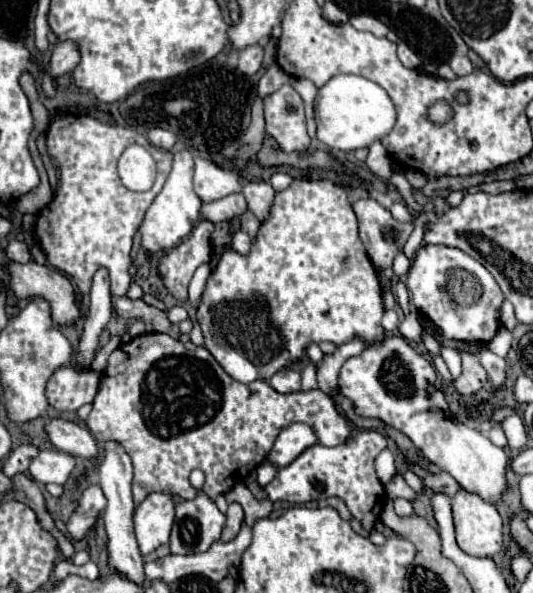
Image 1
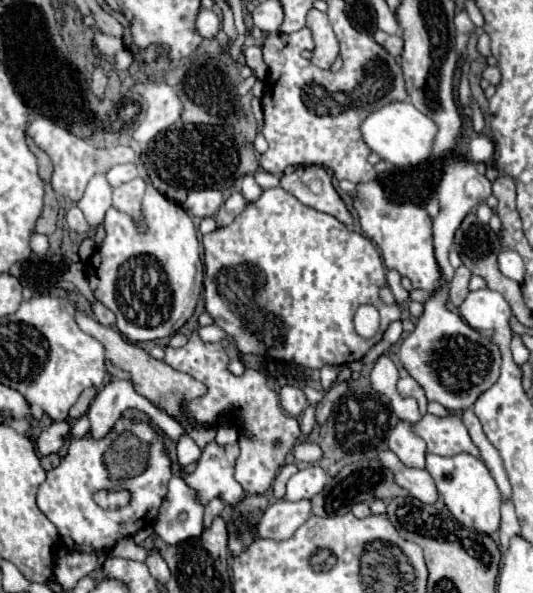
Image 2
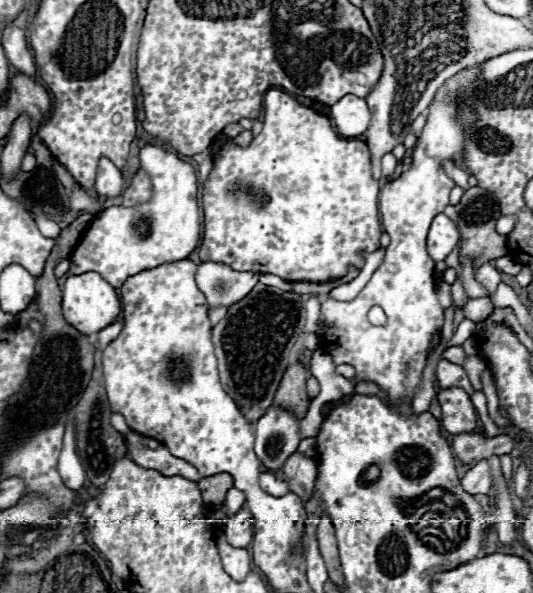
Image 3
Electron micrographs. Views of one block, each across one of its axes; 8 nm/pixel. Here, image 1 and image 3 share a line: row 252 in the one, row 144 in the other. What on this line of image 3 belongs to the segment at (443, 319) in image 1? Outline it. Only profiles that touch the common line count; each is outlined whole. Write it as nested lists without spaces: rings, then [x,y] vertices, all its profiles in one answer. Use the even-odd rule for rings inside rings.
[[[472,64],[456,72],[448,78],[448,82],[444,82],[444,86],[440,86],[428,108],[428,122],[418,136],[418,144],[412,154],[412,168],[380,190],[378,210],[382,226],[390,234],[390,246],[386,248],[384,262],[356,298],[348,302],[322,302],[322,316],[328,330],[322,336],[320,346],[332,354],[336,364],[352,364],[356,368],[356,382],[370,380],[380,384],[388,392],[390,402],[398,402],[402,398],[412,400],[426,364],[430,340],[444,324],[436,298],[434,260],[426,252],[426,234],[432,218],[448,206],[448,196],[456,186],[456,182],[444,172],[444,162],[450,160],[454,166],[470,172],[464,166],[464,148],[470,134],[468,130],[476,124],[476,110],[468,100],[460,98],[470,98],[478,86],[480,64]],[[372,306],[384,308],[388,316],[386,326],[372,326],[368,322],[366,314]]]

